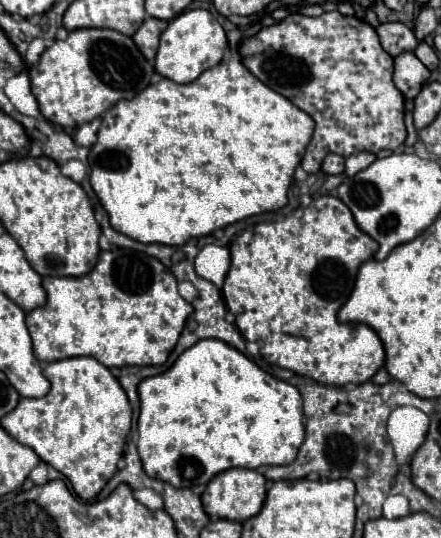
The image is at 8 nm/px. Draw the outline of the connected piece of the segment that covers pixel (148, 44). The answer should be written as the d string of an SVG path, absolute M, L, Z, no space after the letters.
M146 17L142 27L136 31L134 35L134 43L138 43L138 49L142 51L142 55L148 61L154 61L156 51L158 51L158 43L160 43L160 35L162 31L168 27L166 21L162 19L154 19L154 17Z

